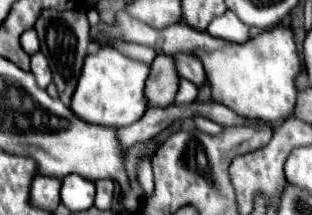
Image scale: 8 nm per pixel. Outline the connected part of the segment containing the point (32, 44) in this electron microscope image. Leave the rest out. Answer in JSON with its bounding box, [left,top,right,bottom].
[19,30,39,56]

